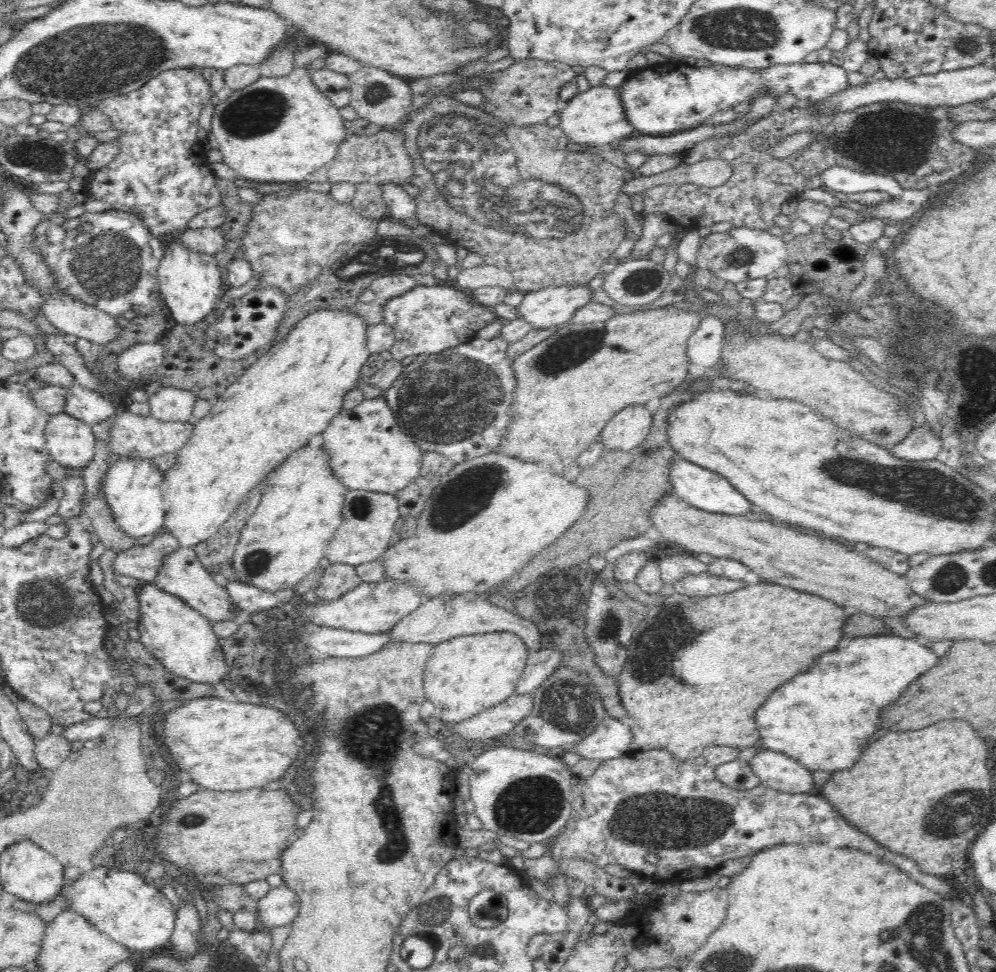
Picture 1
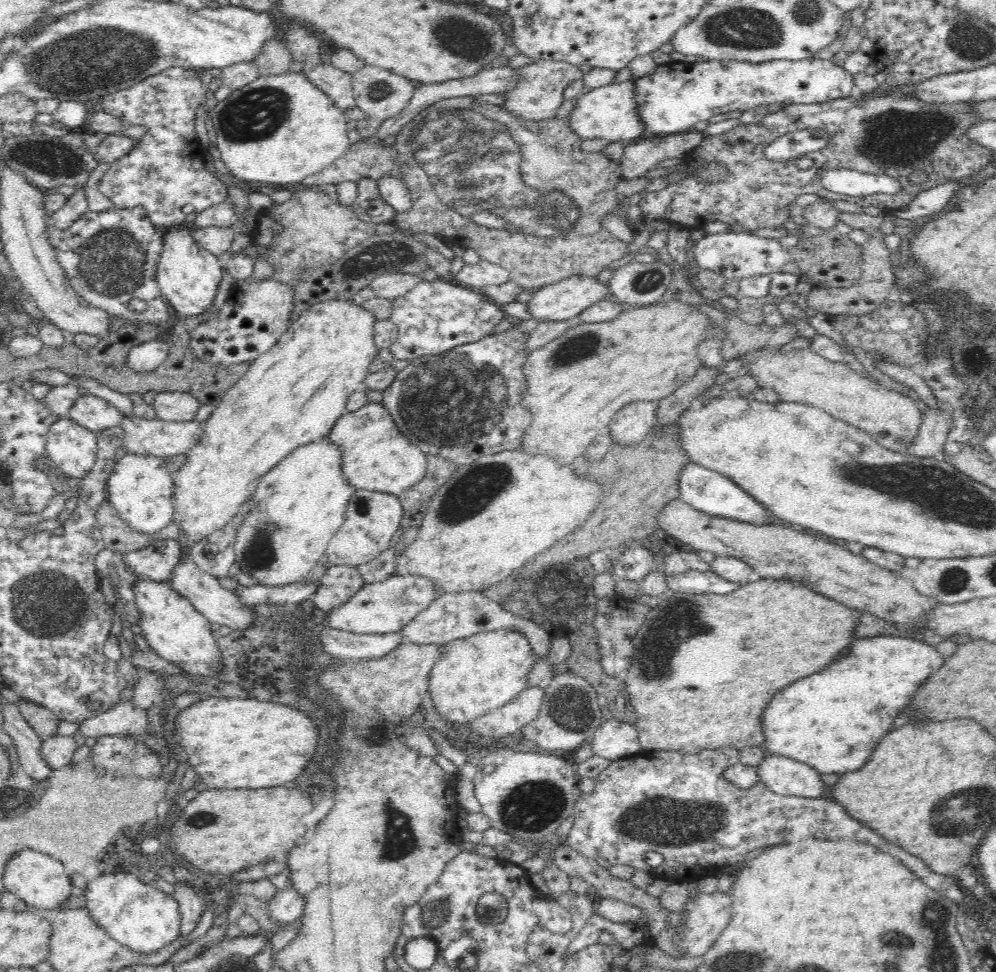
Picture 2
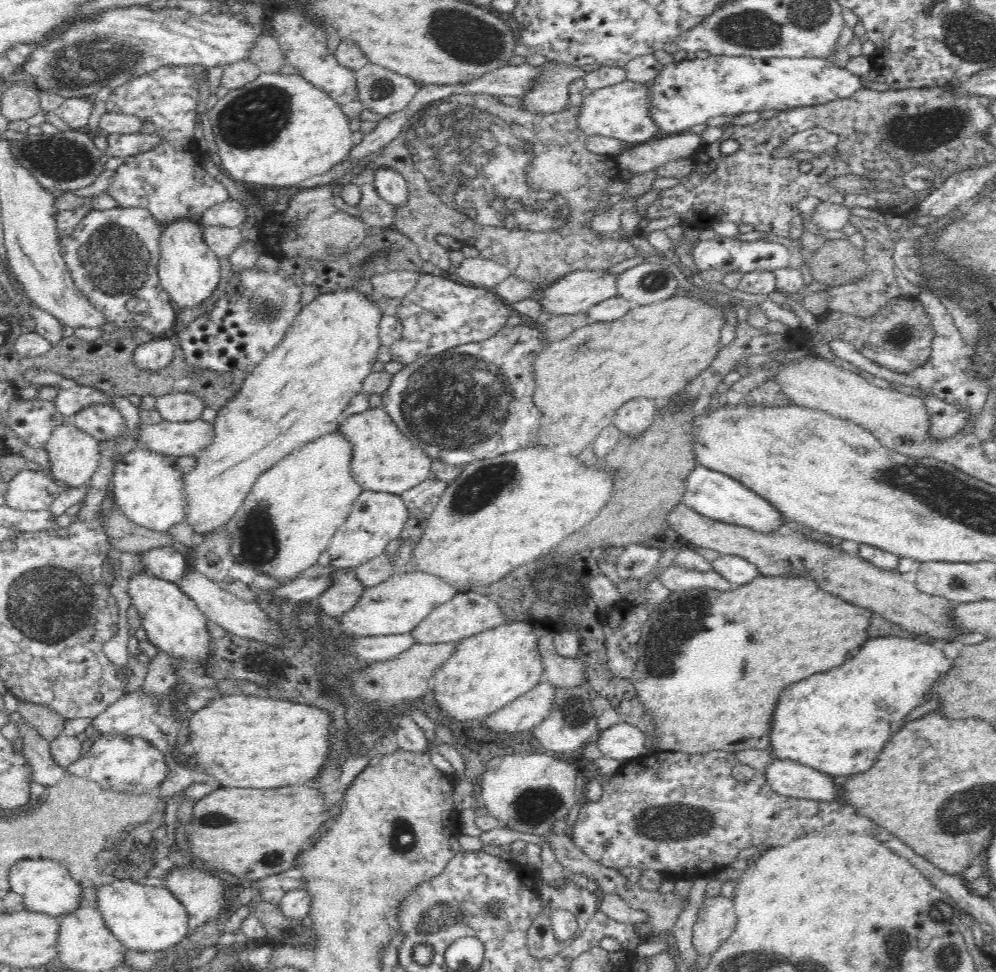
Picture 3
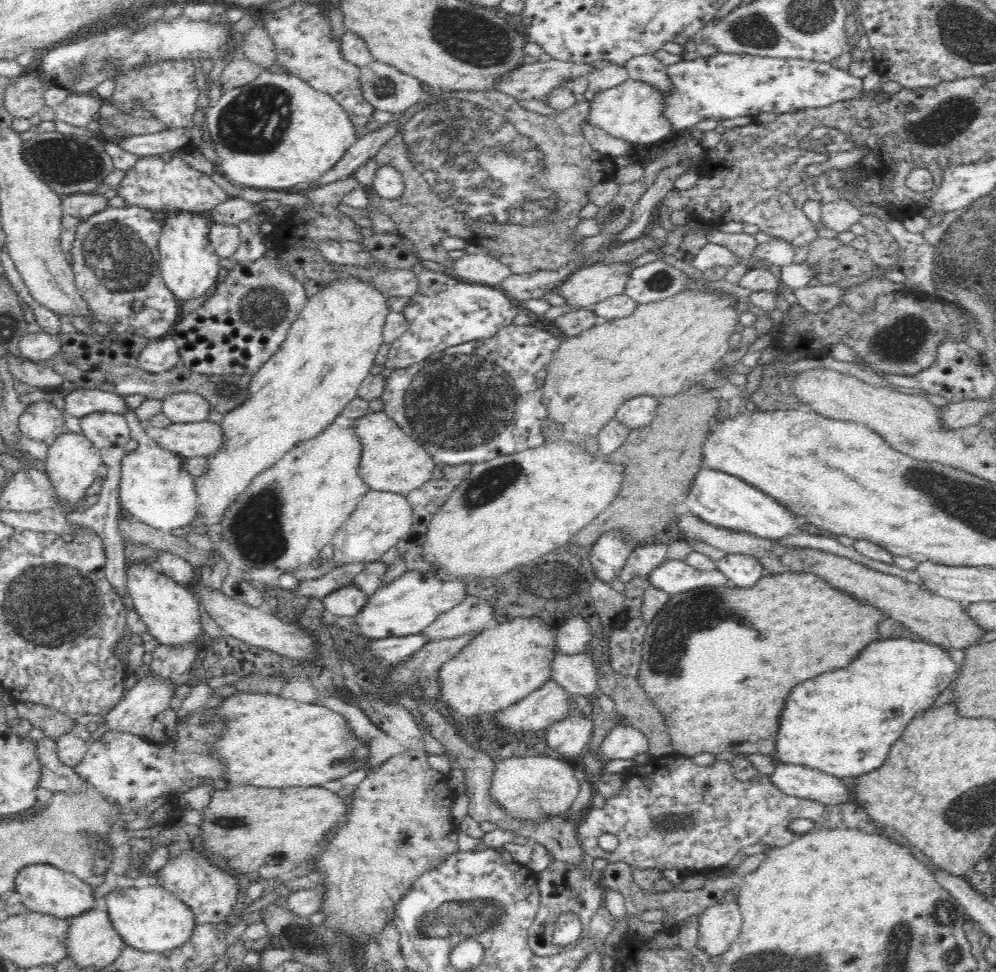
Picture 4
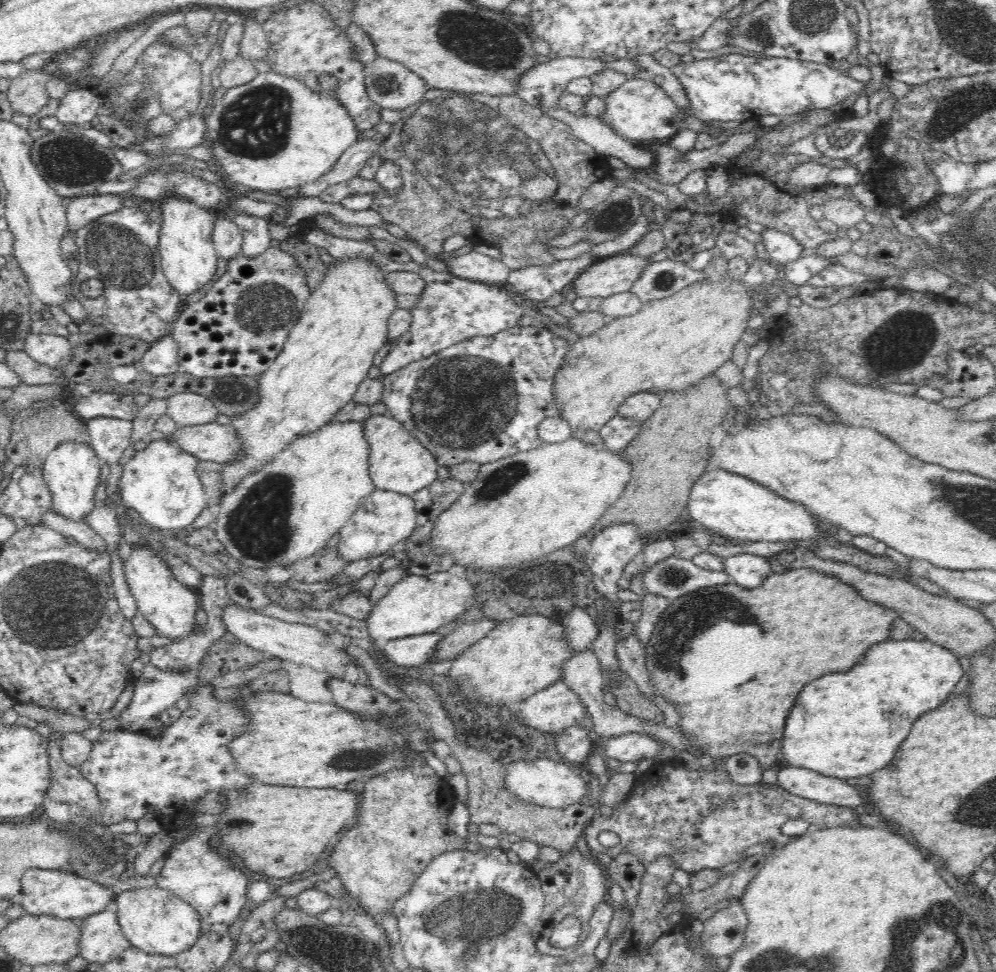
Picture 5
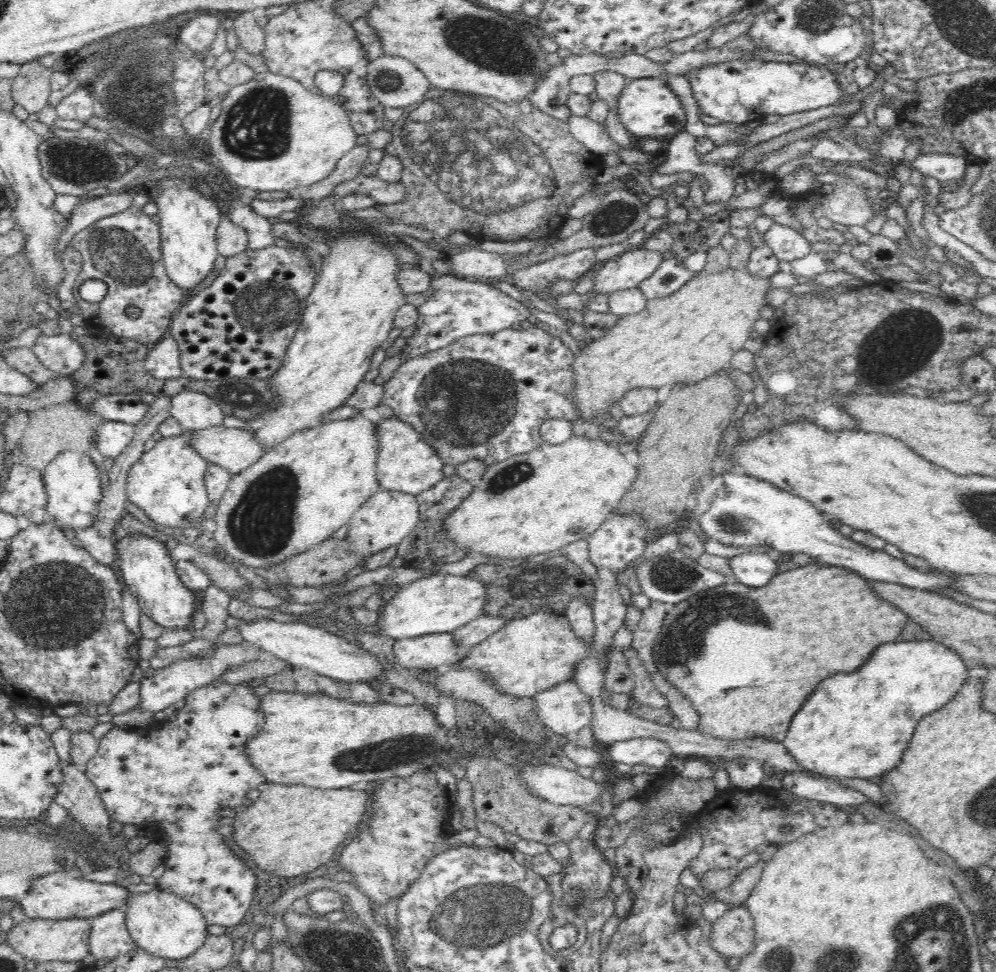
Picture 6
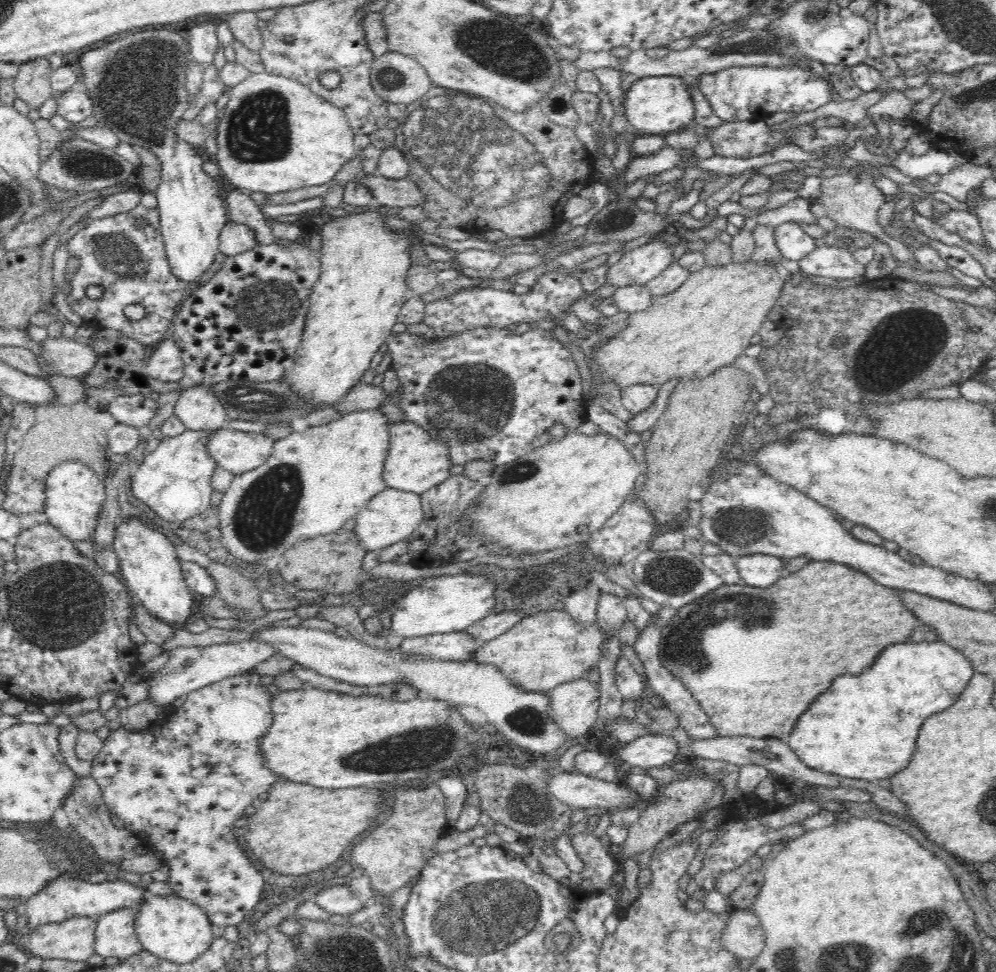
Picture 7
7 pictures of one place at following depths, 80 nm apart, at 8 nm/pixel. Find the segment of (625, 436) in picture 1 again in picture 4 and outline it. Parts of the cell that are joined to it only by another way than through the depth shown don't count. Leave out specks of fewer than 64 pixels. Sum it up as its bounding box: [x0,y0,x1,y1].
[615,394,660,428]

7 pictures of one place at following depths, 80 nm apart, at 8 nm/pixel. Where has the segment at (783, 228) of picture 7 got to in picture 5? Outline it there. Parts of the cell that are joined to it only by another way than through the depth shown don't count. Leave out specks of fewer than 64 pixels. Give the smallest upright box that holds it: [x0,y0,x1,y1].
[762,228,803,265]

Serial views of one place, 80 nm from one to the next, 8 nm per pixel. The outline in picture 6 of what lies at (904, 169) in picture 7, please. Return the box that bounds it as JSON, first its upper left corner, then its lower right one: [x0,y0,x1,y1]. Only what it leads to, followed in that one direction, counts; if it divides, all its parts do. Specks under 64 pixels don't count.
[898,154,966,184]

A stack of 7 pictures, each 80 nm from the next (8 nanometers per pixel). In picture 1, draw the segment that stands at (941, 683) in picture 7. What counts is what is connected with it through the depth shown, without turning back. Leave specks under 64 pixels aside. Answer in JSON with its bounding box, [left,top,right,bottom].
[755,636,938,771]

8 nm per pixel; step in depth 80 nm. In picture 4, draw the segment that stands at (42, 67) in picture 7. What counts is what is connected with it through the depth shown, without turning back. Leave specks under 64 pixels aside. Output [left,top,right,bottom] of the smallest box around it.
[4,73,48,118]

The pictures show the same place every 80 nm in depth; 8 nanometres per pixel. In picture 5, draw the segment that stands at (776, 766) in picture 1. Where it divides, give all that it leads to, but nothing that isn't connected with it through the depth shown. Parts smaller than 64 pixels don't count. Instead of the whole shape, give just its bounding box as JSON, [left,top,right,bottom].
[777,766,866,807]

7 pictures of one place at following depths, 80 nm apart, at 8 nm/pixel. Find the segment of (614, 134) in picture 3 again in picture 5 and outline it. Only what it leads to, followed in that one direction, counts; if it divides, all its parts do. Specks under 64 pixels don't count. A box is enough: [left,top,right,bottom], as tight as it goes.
[599,77,686,144]

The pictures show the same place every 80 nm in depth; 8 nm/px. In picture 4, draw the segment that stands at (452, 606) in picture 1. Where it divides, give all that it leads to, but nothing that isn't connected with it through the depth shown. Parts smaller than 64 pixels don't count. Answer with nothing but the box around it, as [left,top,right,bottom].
[420,595,599,705]

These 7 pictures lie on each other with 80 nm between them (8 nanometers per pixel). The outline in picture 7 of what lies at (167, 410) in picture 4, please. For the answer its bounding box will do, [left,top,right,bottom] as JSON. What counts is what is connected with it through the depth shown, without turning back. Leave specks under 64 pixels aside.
[172,385,228,431]

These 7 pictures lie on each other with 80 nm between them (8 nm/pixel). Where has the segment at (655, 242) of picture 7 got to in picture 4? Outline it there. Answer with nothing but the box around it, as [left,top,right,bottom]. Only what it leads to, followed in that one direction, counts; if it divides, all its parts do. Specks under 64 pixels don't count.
[554,262,633,310]

